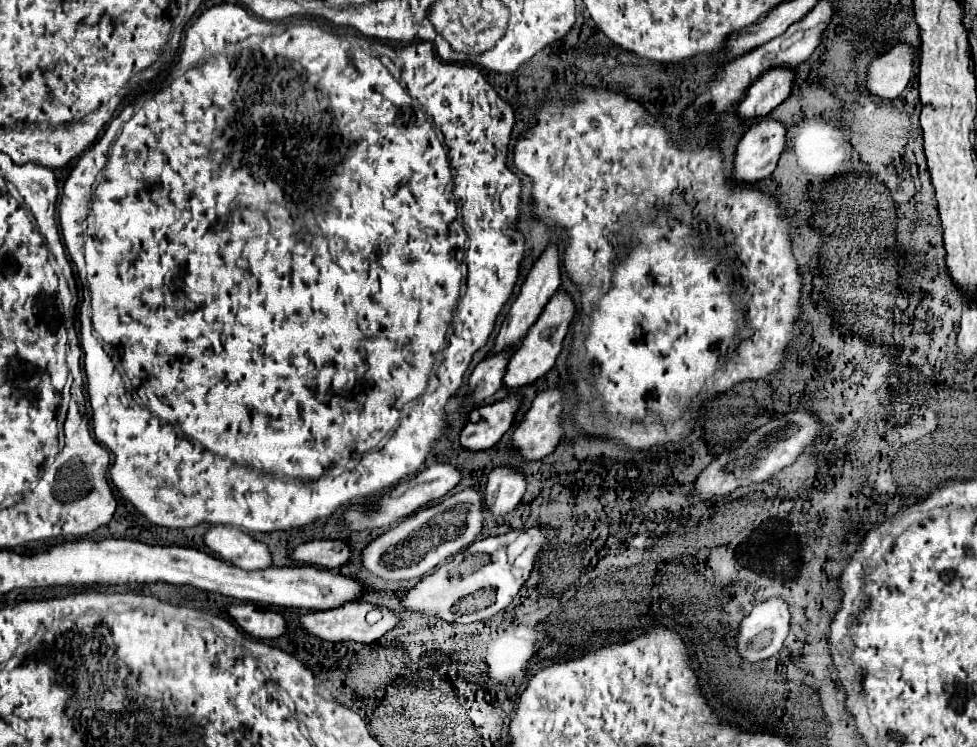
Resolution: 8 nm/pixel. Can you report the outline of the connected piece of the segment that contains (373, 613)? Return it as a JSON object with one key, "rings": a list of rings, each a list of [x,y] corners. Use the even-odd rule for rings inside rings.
{"rings":[[[349,602],[335,610],[323,610],[323,612],[311,612],[301,616],[301,626],[311,632],[313,636],[327,640],[327,642],[363,642],[371,644],[377,642],[385,632],[391,632],[395,626],[401,624],[401,610],[391,610],[385,606],[375,606],[369,602]]]}

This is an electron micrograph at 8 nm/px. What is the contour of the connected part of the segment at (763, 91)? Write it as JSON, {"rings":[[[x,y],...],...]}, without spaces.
{"rings":[[[787,68],[769,70],[749,86],[747,96],[737,104],[735,110],[737,118],[747,120],[767,116],[789,96],[791,84],[793,84],[793,70]]]}

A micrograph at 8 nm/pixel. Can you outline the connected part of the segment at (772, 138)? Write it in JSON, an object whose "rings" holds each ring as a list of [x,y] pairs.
{"rings":[[[777,120],[753,124],[739,140],[733,158],[733,182],[755,184],[769,178],[785,148],[785,128]]]}

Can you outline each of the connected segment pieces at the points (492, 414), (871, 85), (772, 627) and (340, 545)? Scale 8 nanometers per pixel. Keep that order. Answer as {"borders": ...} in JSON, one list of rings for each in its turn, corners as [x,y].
{"borders":[[[[507,394],[503,400],[473,410],[461,432],[461,446],[477,452],[497,444],[501,436],[513,426],[515,414],[521,410],[521,406],[523,396]]],[[[897,44],[889,52],[877,56],[867,68],[865,88],[881,100],[895,100],[913,74],[913,50],[907,44]]],[[[769,598],[753,608],[741,622],[737,636],[737,652],[749,660],[765,660],[777,654],[789,634],[789,602],[783,598]]],[[[311,540],[295,548],[293,562],[339,568],[351,560],[351,546],[345,540]]]]}

